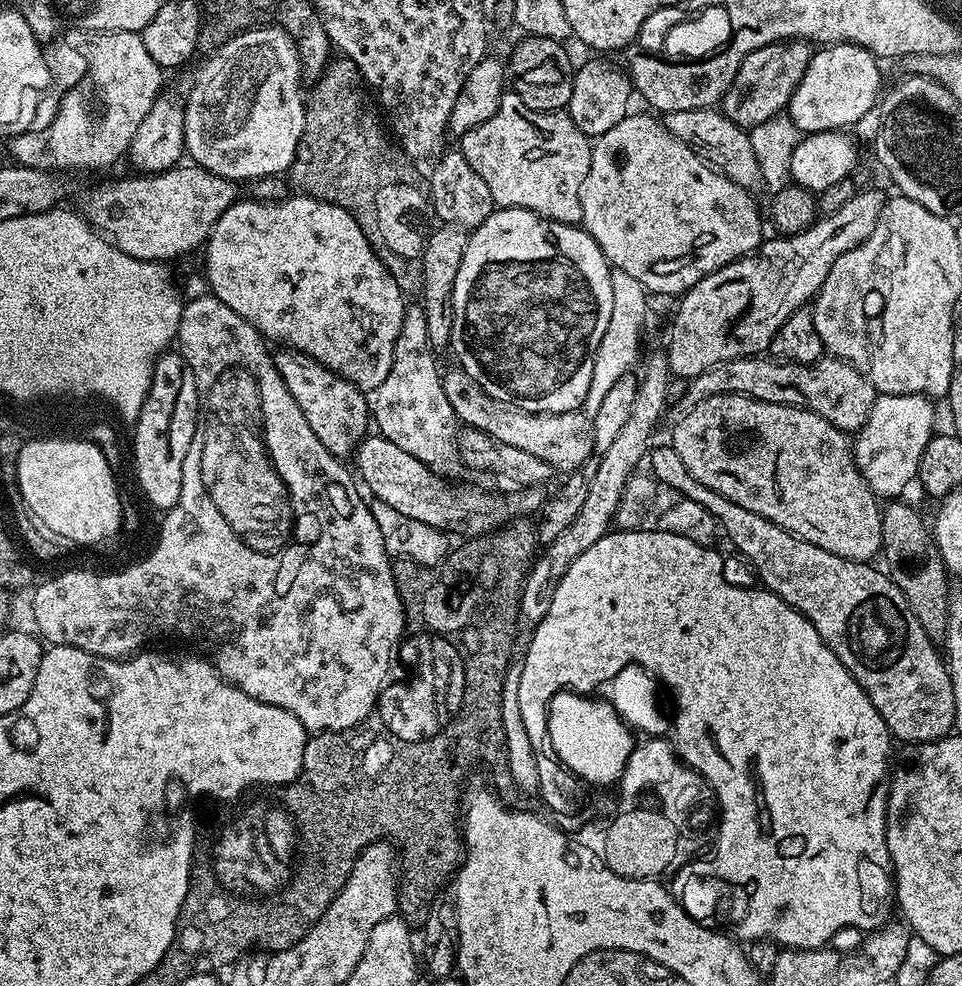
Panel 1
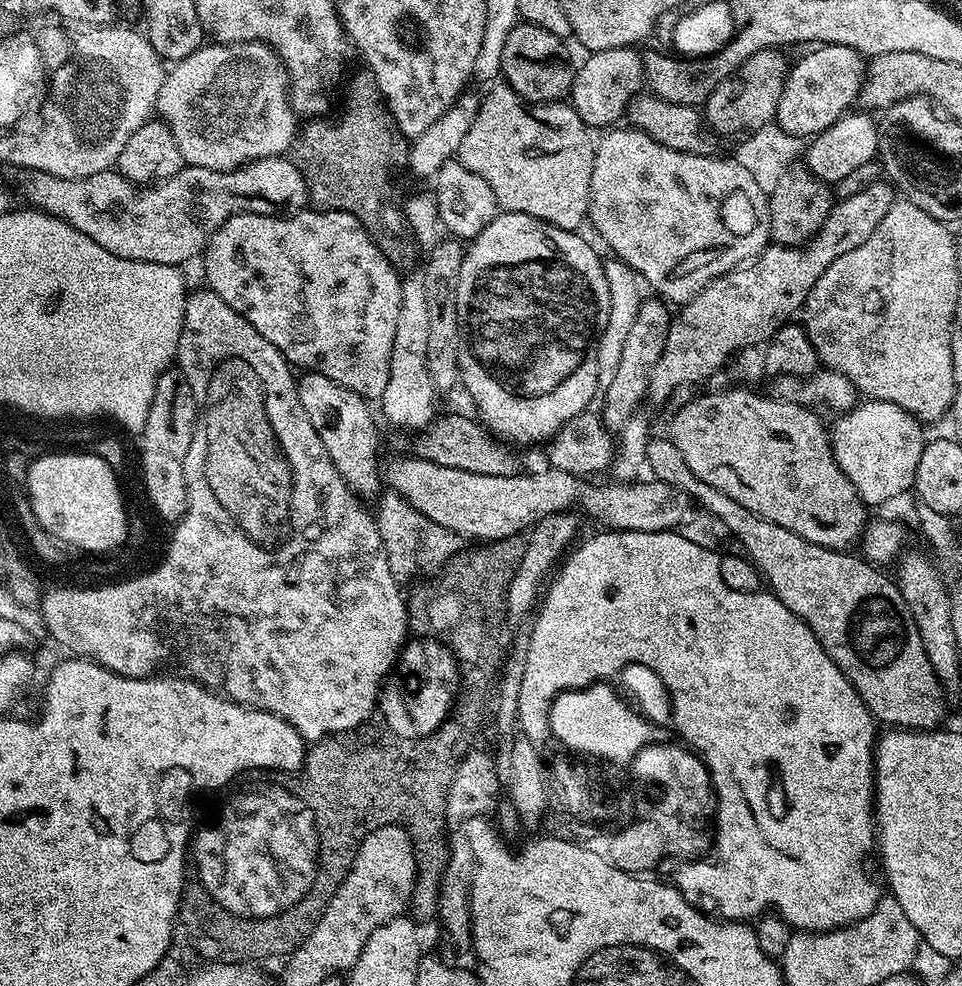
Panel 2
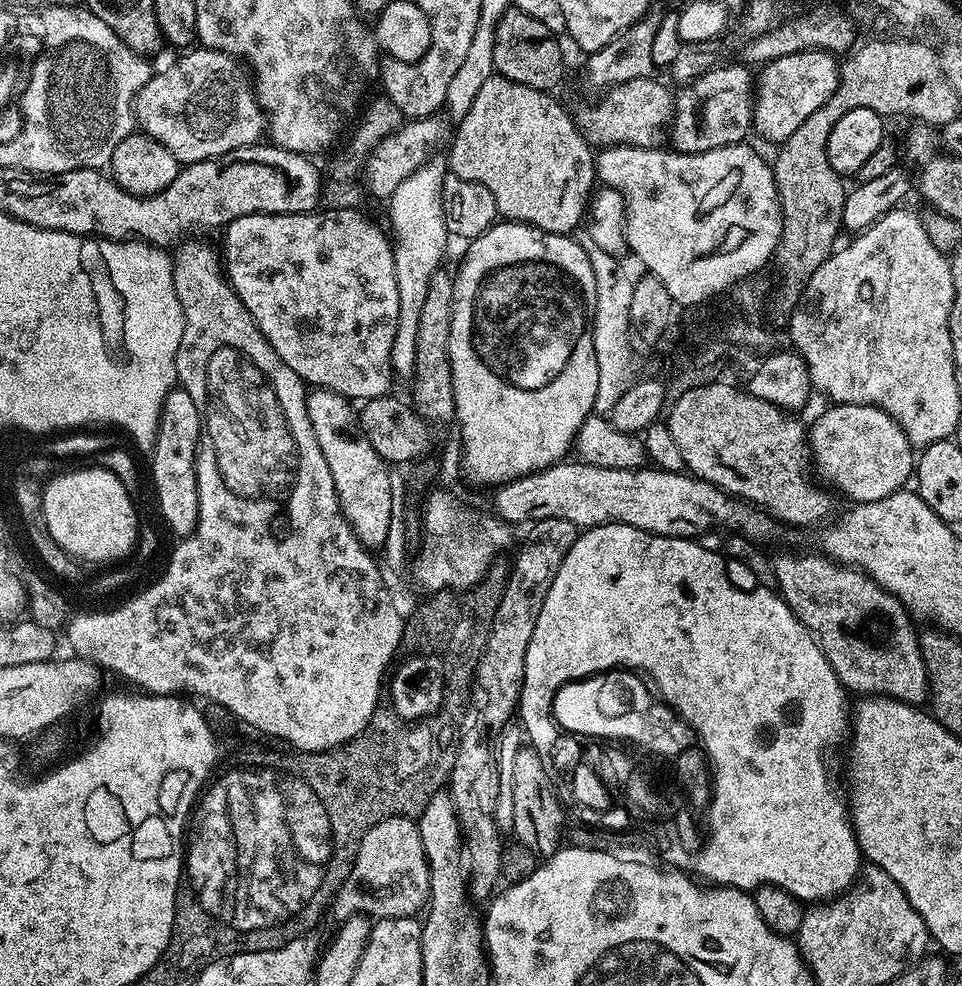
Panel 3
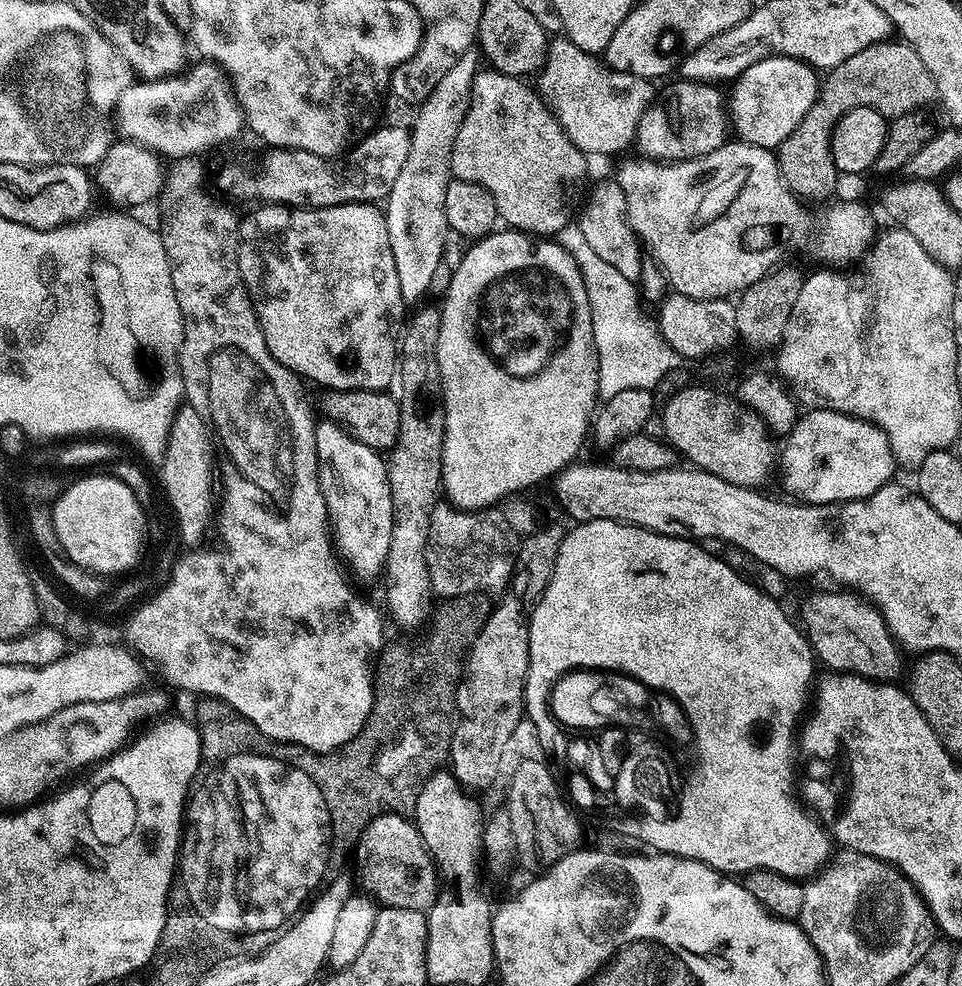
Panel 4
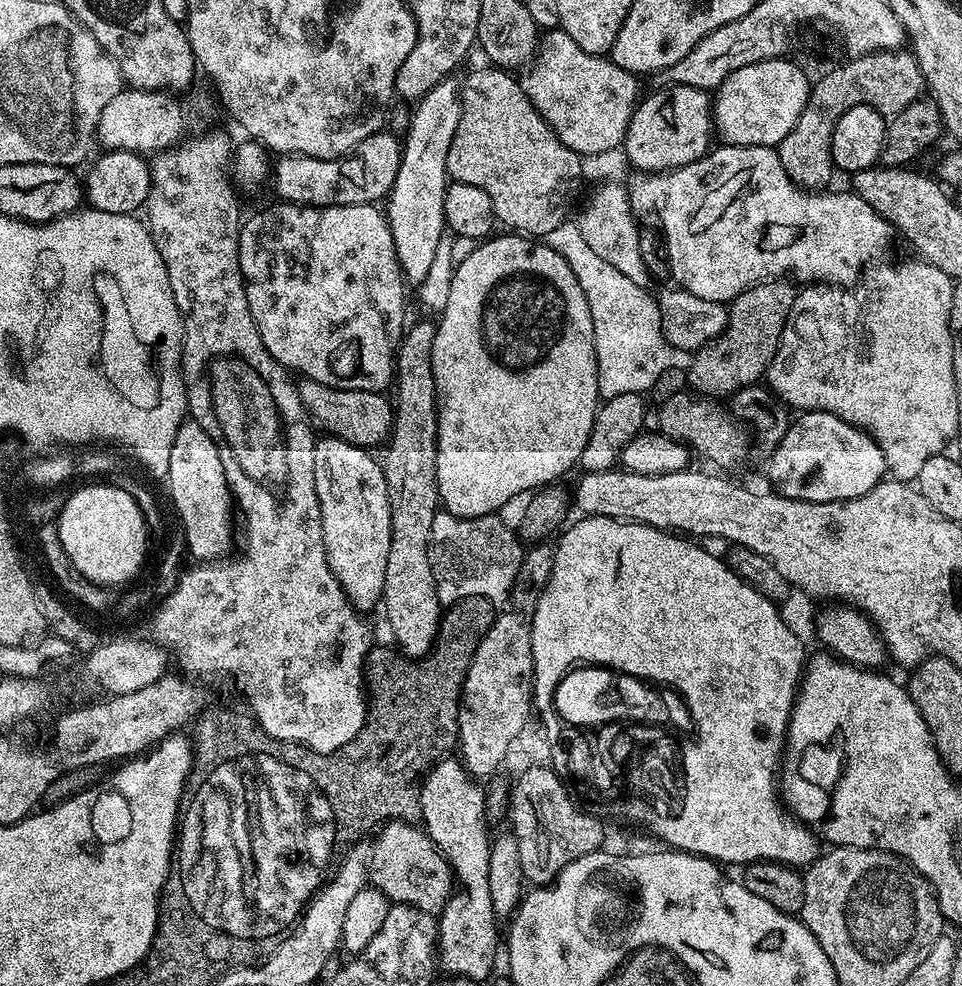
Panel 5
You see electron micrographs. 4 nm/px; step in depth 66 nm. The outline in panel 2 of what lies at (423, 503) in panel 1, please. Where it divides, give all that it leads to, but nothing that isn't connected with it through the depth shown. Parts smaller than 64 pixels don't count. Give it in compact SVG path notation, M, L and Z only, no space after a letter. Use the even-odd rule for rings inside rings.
M407 454L396 456L383 465L382 480L438 526L444 526L462 538L474 536L484 542L519 537L537 520L552 512L572 512L578 508L605 529L622 532L679 529L690 512L687 493L661 480L637 478L631 482L591 484L591 479L551 466L544 466L541 472L524 470L515 476L494 477L447 468Z

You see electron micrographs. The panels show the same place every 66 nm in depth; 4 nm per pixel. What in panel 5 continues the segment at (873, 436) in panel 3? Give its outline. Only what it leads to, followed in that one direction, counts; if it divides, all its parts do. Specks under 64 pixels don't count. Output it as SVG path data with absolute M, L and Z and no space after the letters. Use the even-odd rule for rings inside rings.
M800 412L789 423L782 442L767 457L771 487L791 500L829 504L866 494L886 476L876 439L829 412Z

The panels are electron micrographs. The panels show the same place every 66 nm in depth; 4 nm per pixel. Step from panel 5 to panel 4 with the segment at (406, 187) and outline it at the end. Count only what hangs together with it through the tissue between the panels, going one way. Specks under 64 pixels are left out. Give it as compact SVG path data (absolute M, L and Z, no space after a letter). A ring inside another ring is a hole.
M475 47L467 48L446 72L442 82L434 88L434 94L424 100L415 109L416 121L410 124L412 142L410 158L406 158L406 166L402 166L398 179L394 182L394 190L390 190L382 211L386 218L386 230L390 234L390 250L394 250L394 266L398 269L398 286L402 289L405 305L416 306L428 292L428 287L436 280L436 274L442 270L444 262L443 248L446 246L446 234L449 230L446 222L446 186L454 177L452 174L452 151L454 138L458 138L458 130L462 130L462 122L468 113L472 101L472 87L478 72L481 71L482 56Z

